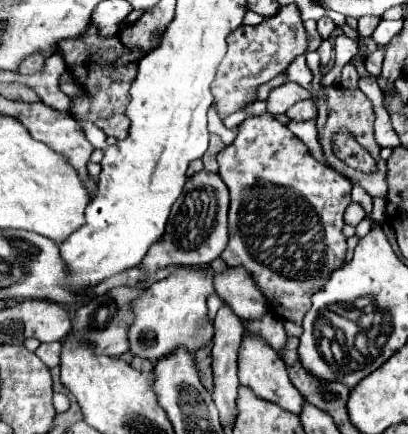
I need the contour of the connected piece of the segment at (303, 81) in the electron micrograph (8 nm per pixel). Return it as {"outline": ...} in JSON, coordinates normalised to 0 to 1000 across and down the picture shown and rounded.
{"outline":[[[745,127],[725,131],[725,136],[711,145],[711,154],[701,159],[701,168],[706,168],[706,187],[721,187],[721,191],[740,196],[745,205],[755,205],[755,210],[765,214],[765,228],[775,233],[775,214],[760,205],[765,168],[760,168],[760,159],[750,154],[750,136],[745,136]]]}

